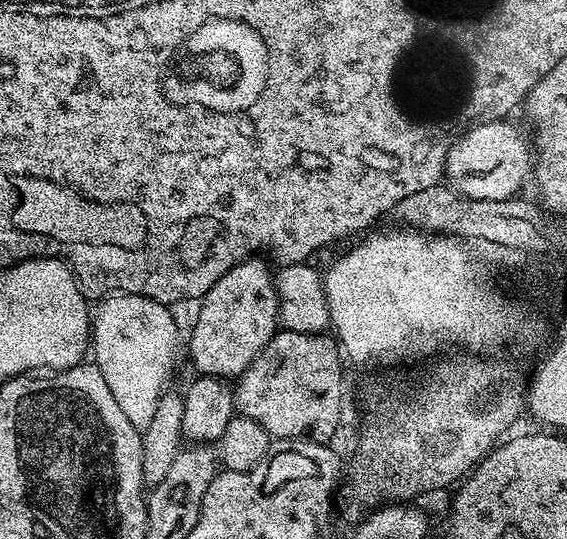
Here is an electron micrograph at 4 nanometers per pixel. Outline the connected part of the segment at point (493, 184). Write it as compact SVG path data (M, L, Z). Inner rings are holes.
M501 119L477 125L461 133L450 145L444 176L447 181L450 179L449 187L457 195L468 200L512 200L519 195L526 176L528 180L526 144L521 134L506 123L510 122Z

